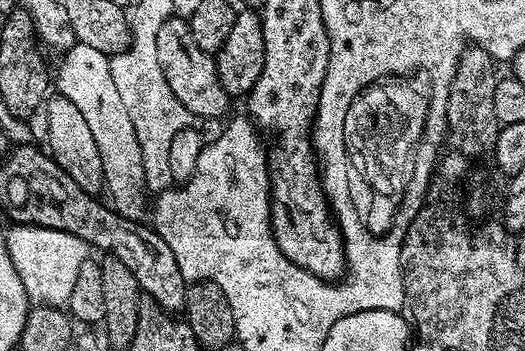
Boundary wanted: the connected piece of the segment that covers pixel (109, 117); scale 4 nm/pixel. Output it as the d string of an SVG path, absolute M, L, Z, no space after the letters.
M75 44L63 54L64 63L54 73L54 89L60 97L70 99L78 111L82 111L82 119L90 127L90 135L94 135L94 143L98 147L98 155L104 168L106 193L112 196L111 208L120 216L133 223L149 212L150 197L144 187L142 171L142 147L138 143L138 135L134 131L134 123L130 123L130 114L118 95L118 87L114 87L114 75L110 75L109 54L97 51L95 47Z

